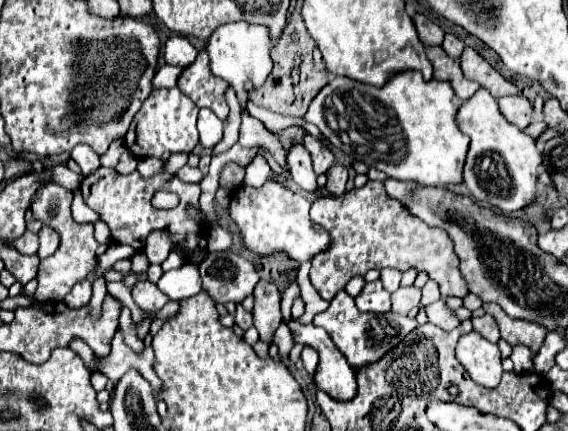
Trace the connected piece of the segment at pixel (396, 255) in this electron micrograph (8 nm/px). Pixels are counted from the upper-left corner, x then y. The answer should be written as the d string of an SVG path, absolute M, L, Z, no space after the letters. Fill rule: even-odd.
M367 181L363 187L355 187L341 197L325 195L317 197L311 205L311 221L331 233L331 249L315 255L311 261L311 283L319 295L327 301L335 297L339 289L355 275L365 275L369 269L395 267L407 271L415 267L417 271L427 271L433 281L437 281L441 295L467 295L467 283L459 273L459 259L453 251L451 237L437 227L429 227L419 217L411 215L405 205L391 199L379 181Z

